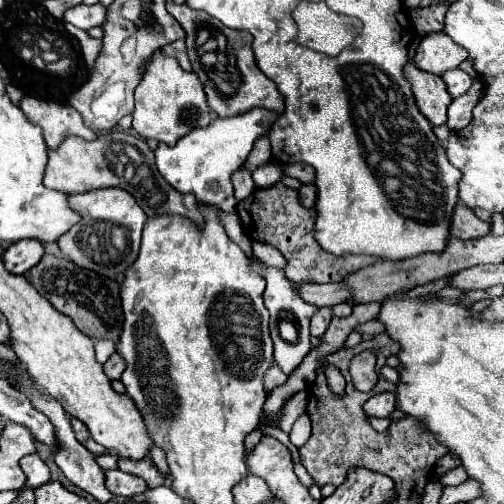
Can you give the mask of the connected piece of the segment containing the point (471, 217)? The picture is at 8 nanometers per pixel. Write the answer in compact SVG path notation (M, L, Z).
M457 205L453 211L453 219L451 219L451 227L449 227L449 235L457 237L457 239L477 239L487 235L491 229L485 221L481 221L473 209L469 209L467 205Z

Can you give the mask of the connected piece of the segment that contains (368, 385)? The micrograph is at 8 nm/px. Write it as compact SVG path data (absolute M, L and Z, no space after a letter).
M361 351L351 359L351 377L353 377L353 385L359 391L371 391L373 385L377 383L379 375L375 371L375 351Z

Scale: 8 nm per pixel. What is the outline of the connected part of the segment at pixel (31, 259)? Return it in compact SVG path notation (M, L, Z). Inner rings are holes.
M19 241L19 243L9 245L3 251L1 259L9 273L23 275L33 265L37 265L37 261L43 257L43 251L45 251L45 247L41 241Z

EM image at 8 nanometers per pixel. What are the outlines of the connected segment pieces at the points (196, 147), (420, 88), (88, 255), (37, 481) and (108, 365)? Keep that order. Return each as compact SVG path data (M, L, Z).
M249 109L243 115L215 117L207 127L197 127L185 137L181 137L173 147L159 143L155 157L159 173L181 193L193 193L203 203L213 203L223 211L235 211L235 197L231 185L231 173L243 167L255 141L269 133L271 125L277 121L277 113L269 109Z
M417 36L409 45L409 60L405 65L405 79L411 83L411 91L415 95L417 107L427 117L427 121L431 125L445 125L447 123L447 107L453 99L447 93L445 81L439 75L425 73L413 65L413 53L421 39L421 36Z
M109 187L69 195L69 205L83 219L59 239L61 253L67 255L75 265L93 269L105 277L115 277L117 273L123 273L139 255L141 229L147 221L147 215L137 205L135 197L125 189Z
M37 453L33 455L27 455L19 461L21 465L21 471L25 473L27 481L25 481L25 487L29 489L35 489L35 487L41 487L43 483L47 483L51 479L51 473L49 473L49 467L41 461L41 457Z
M113 353L113 355L109 357L109 361L105 361L103 371L105 371L105 375L107 375L111 381L113 381L113 379L119 379L119 377L123 375L123 371L125 371L125 359L123 359L119 353Z

